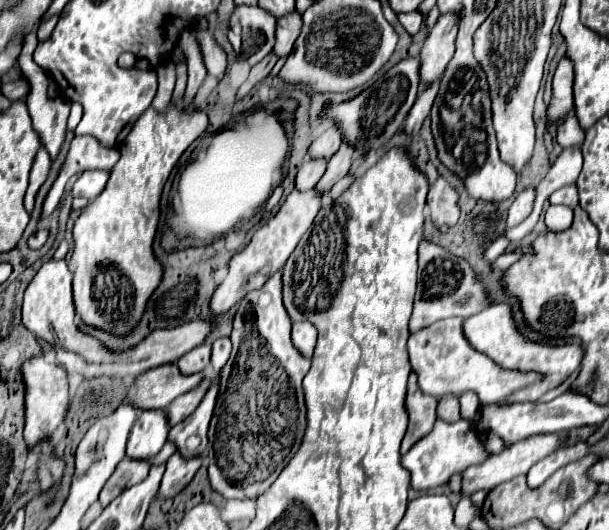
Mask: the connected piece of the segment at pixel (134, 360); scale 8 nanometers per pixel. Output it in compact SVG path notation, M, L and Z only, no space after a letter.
M46 261L30 285L24 291L24 305L22 305L22 323L40 339L50 343L54 359L52 363L66 367L68 373L78 373L84 379L94 377L112 377L112 379L134 379L136 375L164 365L176 363L184 353L194 349L196 345L204 343L210 333L210 323L184 323L176 329L156 329L146 339L142 339L136 347L128 351L112 351L102 345L102 341L94 339L92 335L84 333L78 327L76 311L74 311L74 297L72 297L72 273L66 261Z

